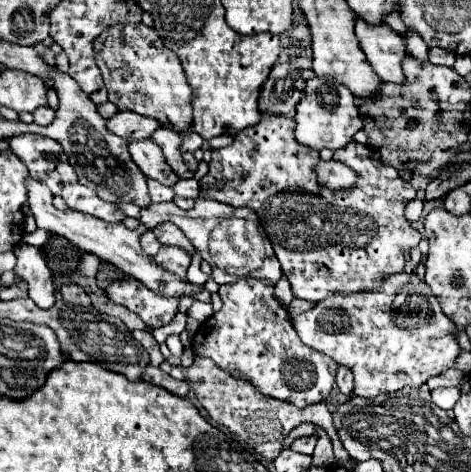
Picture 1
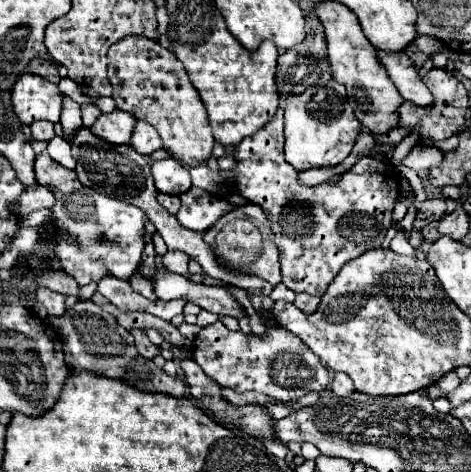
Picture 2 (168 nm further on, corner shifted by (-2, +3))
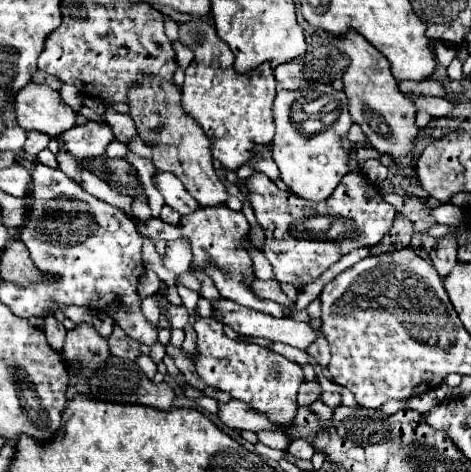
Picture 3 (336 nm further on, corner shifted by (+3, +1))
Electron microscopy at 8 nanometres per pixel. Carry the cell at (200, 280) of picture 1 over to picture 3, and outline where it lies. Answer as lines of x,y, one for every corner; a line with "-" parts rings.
273,342
271,349
278,354
285,356
288,360
297,362
301,366
308,363
308,354
305,350
300,350
281,342

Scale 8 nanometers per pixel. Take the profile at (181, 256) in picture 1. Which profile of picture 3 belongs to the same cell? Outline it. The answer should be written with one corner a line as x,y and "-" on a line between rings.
173,240
167,244
163,264
173,274
183,274
191,270
191,260
193,260
193,254
191,254
191,246
187,244
187,240

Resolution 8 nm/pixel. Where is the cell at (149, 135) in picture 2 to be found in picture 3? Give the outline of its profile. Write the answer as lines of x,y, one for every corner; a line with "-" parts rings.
107,108
107,112
105,112
103,118
107,120
107,124
111,124
111,128
115,132
115,138
119,142
129,144
131,138
137,136
137,128
135,128
133,120
129,118
129,114
119,114
119,112
113,112
113,110

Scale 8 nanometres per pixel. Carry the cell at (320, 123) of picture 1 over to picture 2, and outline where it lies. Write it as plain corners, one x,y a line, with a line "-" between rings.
310,90
310,98
304,96
304,100
302,100
302,96
290,96
290,98
286,98
286,104
284,104
284,138
286,138
284,158
298,172
340,164
350,154
350,150
362,130
362,124
354,116
354,110
352,110
352,106
348,106
348,102
336,100
336,112
332,118
326,118
322,112
320,114
310,112
306,108
306,104
312,104
312,102
314,102
314,96

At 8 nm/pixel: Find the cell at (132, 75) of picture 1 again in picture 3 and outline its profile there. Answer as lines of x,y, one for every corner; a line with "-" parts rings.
141,76
137,84
127,88
127,104
139,136
153,150
153,164
157,170
173,172
199,204
225,204
227,192
213,168
211,142
193,116
183,110
179,86
161,76

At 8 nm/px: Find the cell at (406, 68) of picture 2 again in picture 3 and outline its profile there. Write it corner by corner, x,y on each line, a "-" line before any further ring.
415,96
411,98
417,110
425,110
435,118
447,118
451,114
451,102
445,98
435,98
435,96

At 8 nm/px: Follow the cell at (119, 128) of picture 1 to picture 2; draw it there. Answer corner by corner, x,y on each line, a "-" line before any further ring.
114,110
110,114
100,114
98,120
90,126
90,132
110,144
128,144
132,128
136,124
136,118
132,114

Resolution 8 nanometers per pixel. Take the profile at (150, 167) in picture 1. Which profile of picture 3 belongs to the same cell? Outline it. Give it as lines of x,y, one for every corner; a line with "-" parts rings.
157,172
153,180
155,180
157,190
165,198
165,204
169,204
179,214
193,212
199,206
197,200
183,188
183,182
175,174
171,174
171,172

